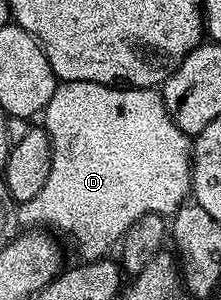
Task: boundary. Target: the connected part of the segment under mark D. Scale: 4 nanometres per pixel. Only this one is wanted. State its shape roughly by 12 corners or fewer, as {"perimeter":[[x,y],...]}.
{"perimeter":[[67,81],[23,226],[105,258],[173,215],[192,141],[157,88]]}

